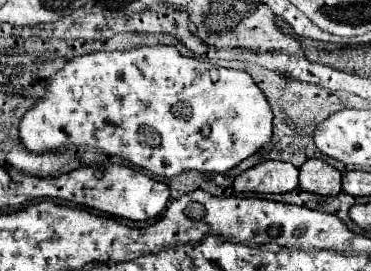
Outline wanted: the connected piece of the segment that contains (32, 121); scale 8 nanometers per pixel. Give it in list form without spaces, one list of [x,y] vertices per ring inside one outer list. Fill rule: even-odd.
[[[141,45],[141,47],[133,47],[133,49],[125,49],[125,51],[99,51],[99,53],[87,53],[87,55],[77,55],[73,59],[69,59],[63,69],[55,71],[47,79],[45,95],[41,99],[37,99],[35,105],[29,107],[25,111],[25,115],[21,117],[19,135],[21,135],[21,143],[33,153],[51,153],[51,151],[59,153],[59,151],[65,151],[67,147],[73,147],[73,145],[75,147],[87,145],[87,147],[93,147],[93,149],[107,153],[109,157],[119,157],[121,161],[127,161],[127,163],[141,167],[141,169],[147,169],[155,177],[171,179],[171,177],[175,177],[183,171],[227,173],[229,169],[239,165],[243,159],[257,153],[271,139],[271,121],[273,121],[273,113],[271,113],[269,101],[249,73],[225,69],[225,67],[211,67],[201,59],[181,55],[173,45],[153,45],[153,47]]]

